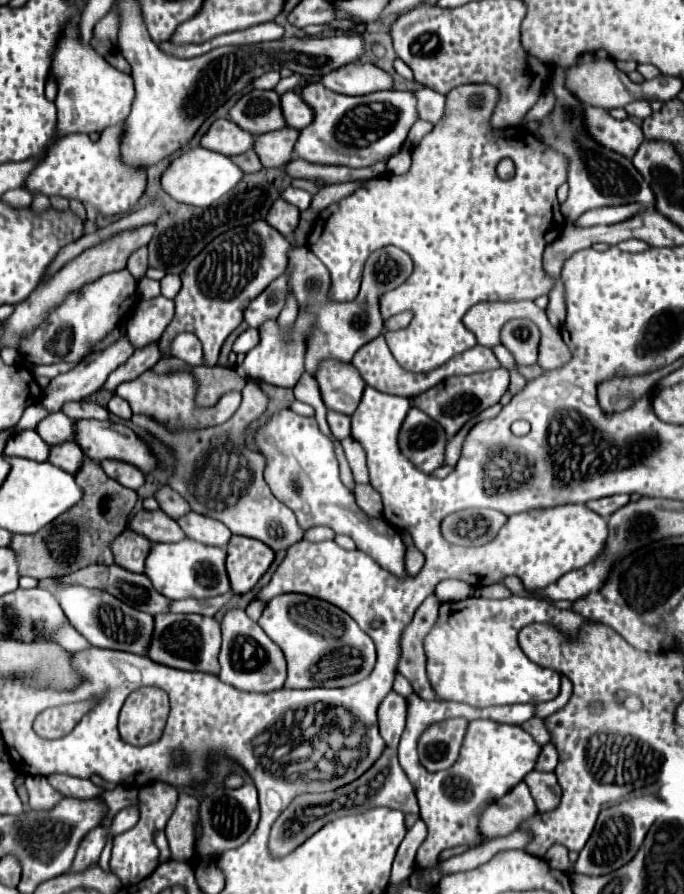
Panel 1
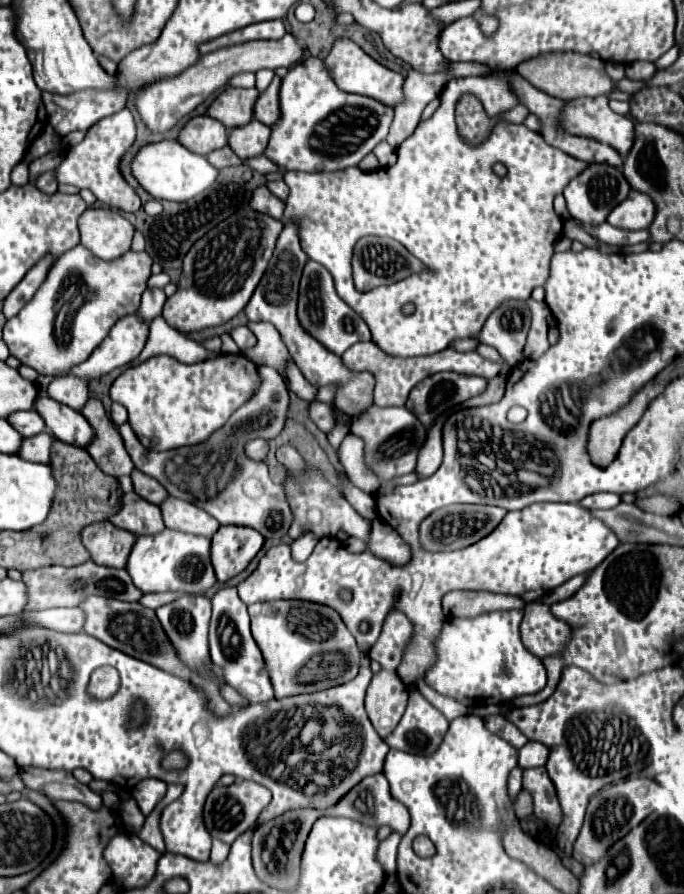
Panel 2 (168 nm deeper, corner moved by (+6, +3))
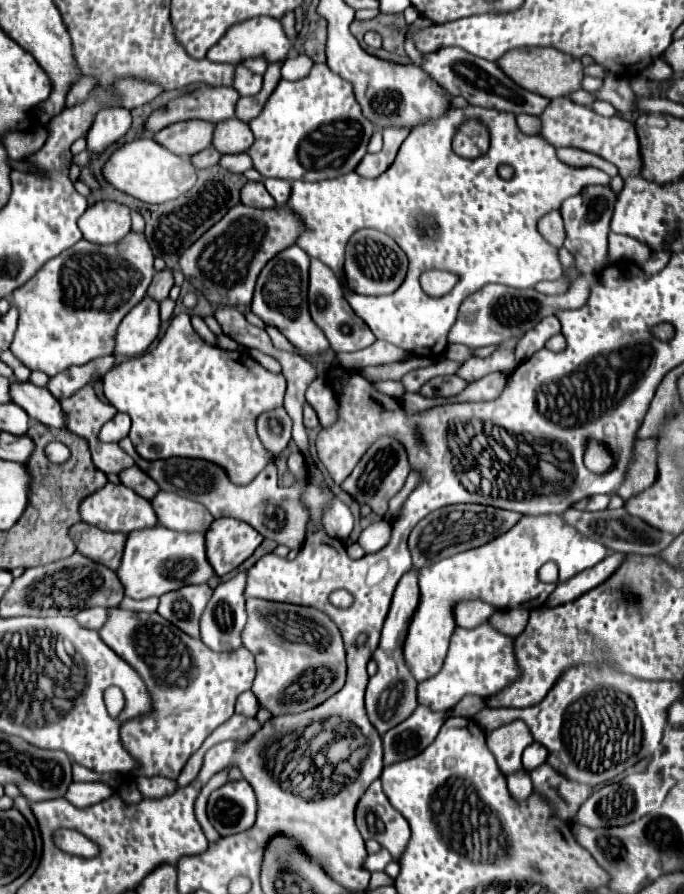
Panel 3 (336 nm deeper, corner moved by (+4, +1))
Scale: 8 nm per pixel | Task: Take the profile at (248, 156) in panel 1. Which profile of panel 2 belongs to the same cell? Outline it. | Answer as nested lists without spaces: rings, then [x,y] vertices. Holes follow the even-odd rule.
[[[229,146],[219,148],[217,152],[211,152],[211,154],[207,156],[207,160],[209,160],[215,168],[225,168],[225,166],[239,166],[239,164],[243,164],[243,160],[241,160]]]

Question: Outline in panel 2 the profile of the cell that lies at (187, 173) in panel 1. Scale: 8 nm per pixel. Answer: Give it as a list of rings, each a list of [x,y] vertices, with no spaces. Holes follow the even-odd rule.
[[[161,140],[155,144],[147,144],[141,148],[141,152],[135,156],[131,170],[139,184],[157,200],[173,200],[173,202],[185,202],[207,190],[219,176],[219,170],[209,164],[209,160],[201,154],[195,154],[187,150],[177,140]]]

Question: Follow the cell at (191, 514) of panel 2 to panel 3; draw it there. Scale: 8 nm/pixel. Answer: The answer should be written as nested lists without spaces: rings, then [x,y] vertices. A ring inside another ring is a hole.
[[[157,492],[151,500],[151,506],[159,518],[157,522],[171,530],[203,534],[213,522],[213,516],[207,508],[203,508],[203,504],[177,496],[173,492]]]

